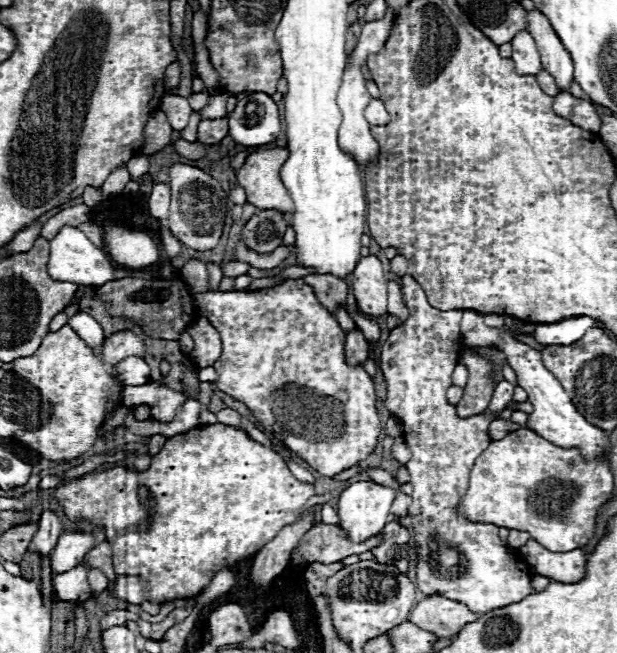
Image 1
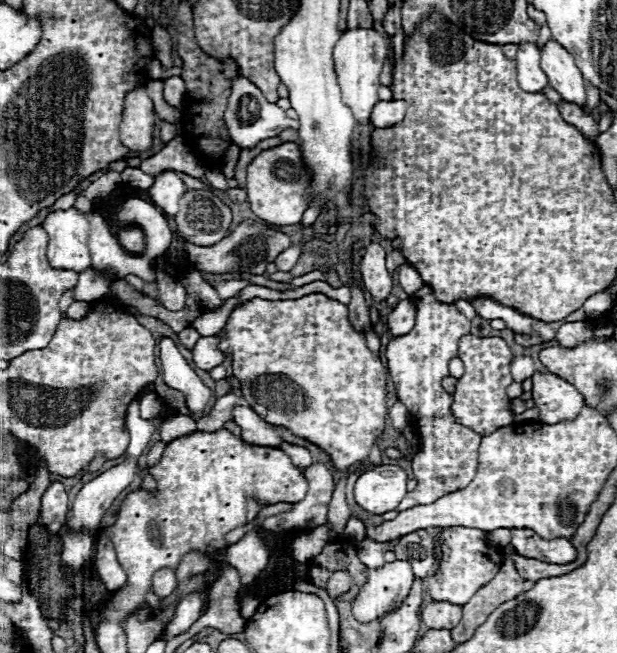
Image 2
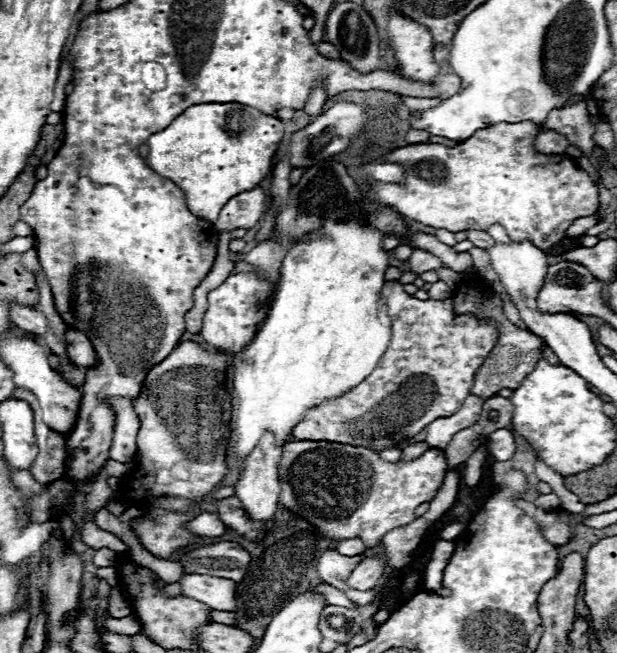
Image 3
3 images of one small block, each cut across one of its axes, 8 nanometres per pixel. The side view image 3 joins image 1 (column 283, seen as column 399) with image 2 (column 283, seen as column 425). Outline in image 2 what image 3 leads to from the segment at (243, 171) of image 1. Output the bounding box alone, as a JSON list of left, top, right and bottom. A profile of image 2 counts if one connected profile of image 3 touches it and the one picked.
[248,142,310,224]

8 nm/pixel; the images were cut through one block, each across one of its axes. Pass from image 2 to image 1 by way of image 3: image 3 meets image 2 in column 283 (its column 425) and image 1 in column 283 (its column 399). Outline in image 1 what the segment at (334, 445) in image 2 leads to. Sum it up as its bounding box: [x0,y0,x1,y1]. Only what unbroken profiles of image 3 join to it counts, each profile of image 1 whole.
[194,280,380,476]

